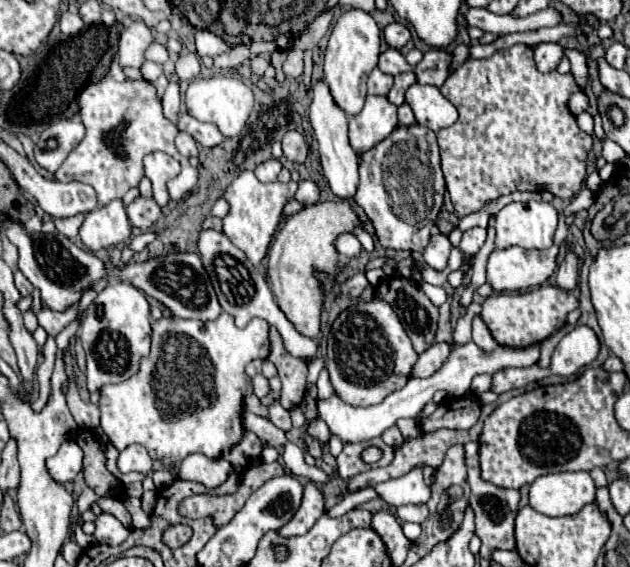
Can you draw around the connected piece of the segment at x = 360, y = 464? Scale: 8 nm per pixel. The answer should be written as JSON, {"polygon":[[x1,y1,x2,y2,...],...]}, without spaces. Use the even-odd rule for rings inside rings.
{"polygon":[[359,443,359,445,345,445,341,455,337,457,337,465,339,465,339,477,343,481,349,481,351,477,355,477,357,473,369,471,369,463,361,461,361,453,363,449,367,449,367,443]]}

